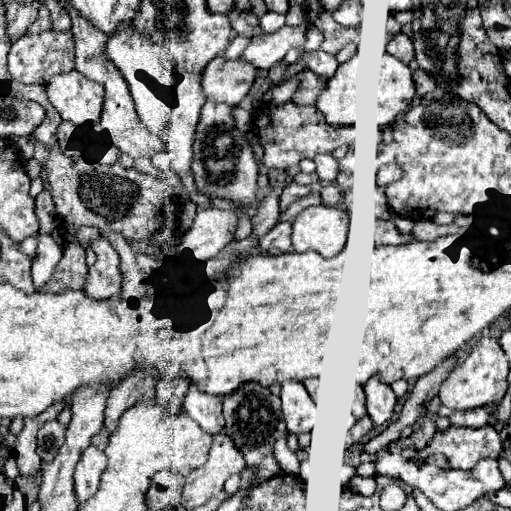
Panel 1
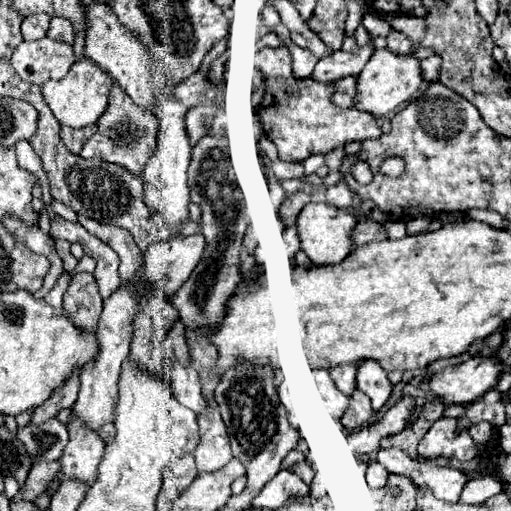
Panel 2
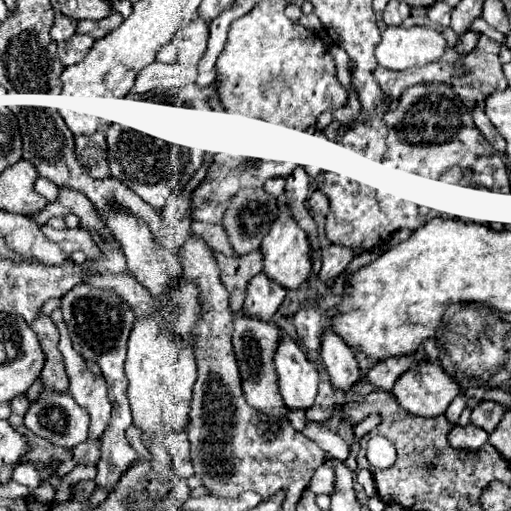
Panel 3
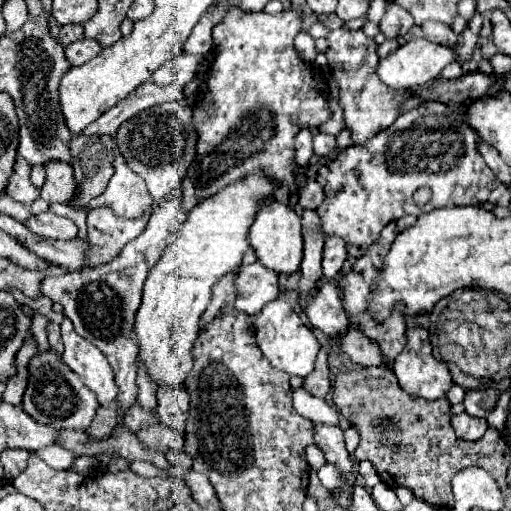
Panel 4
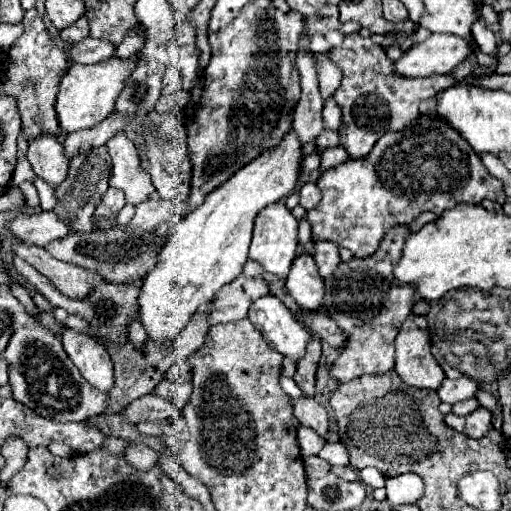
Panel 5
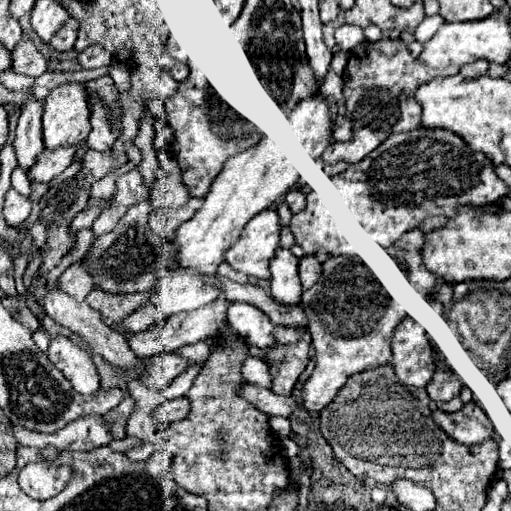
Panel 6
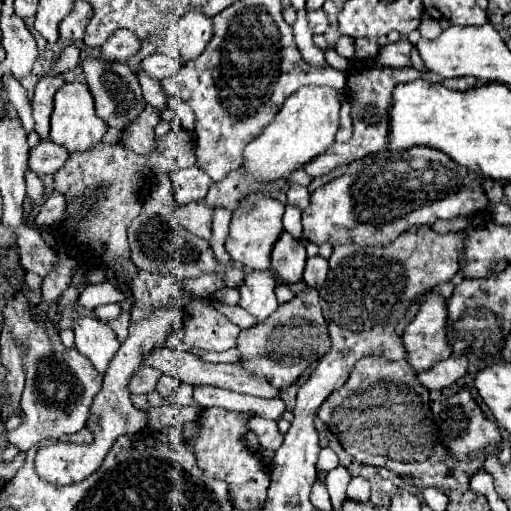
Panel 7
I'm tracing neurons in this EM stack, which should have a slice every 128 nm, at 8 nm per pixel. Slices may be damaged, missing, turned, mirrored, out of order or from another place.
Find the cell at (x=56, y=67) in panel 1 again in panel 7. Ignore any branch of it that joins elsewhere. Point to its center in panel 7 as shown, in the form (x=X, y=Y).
(x=122, y=45)

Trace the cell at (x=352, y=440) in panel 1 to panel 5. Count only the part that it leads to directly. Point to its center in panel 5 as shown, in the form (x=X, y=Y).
(x=306, y=373)

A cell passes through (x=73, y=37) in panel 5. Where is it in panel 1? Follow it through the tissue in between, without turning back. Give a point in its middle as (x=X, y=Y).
(x=43, y=22)

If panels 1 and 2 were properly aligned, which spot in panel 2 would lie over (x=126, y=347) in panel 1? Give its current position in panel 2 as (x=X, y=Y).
(x=127, y=350)

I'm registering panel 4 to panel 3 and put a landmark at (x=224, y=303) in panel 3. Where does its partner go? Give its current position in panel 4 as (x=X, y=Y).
(x=226, y=291)

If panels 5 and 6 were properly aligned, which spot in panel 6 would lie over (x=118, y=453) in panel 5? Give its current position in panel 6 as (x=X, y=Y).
(x=105, y=462)

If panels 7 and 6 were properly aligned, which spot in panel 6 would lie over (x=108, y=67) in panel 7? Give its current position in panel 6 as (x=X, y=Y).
(x=95, y=76)

